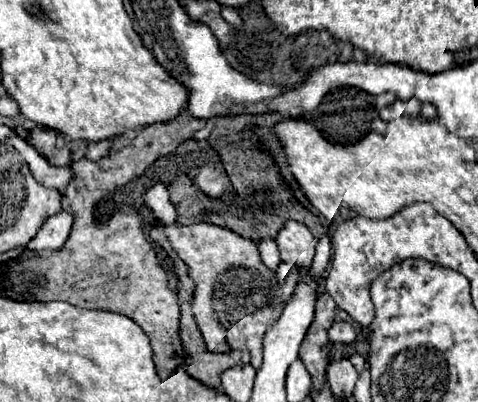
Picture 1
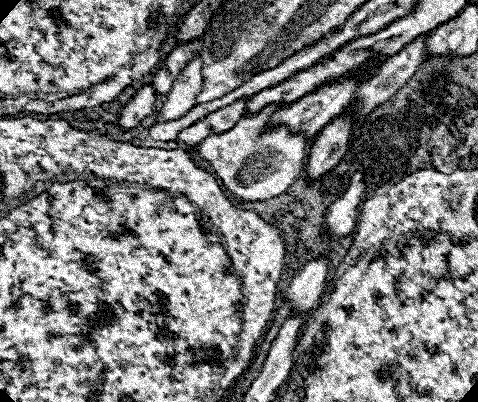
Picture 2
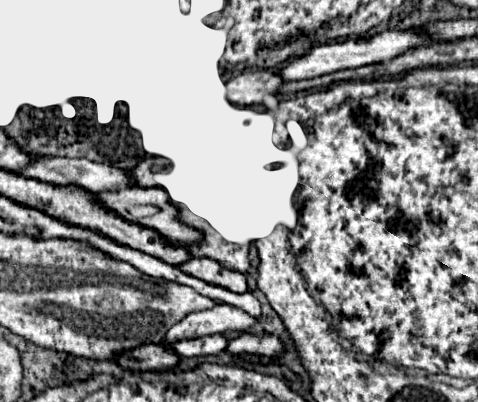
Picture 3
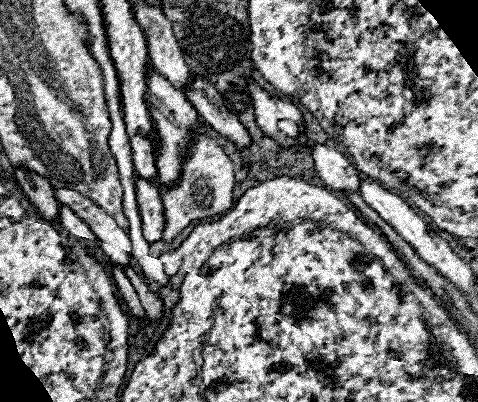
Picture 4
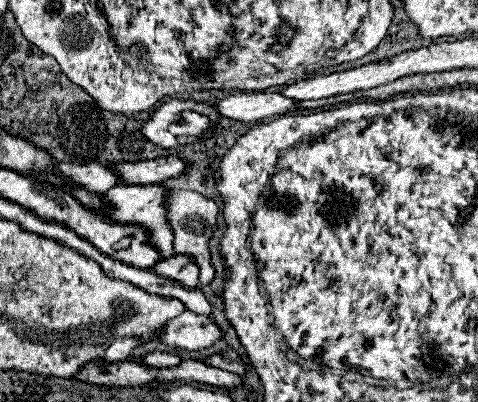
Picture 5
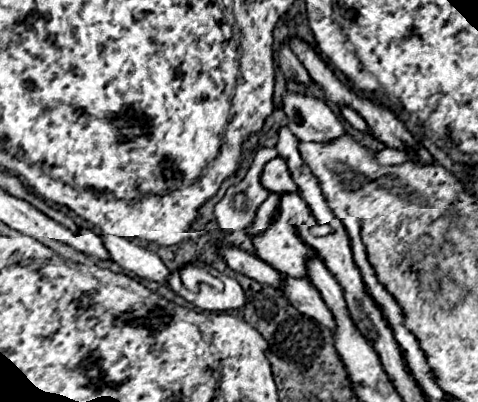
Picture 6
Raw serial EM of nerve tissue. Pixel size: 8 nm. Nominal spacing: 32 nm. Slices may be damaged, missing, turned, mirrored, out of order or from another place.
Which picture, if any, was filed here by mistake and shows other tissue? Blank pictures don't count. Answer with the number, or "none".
1

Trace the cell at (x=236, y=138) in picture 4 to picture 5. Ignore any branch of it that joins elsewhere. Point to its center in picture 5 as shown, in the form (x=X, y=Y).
(x=157, y=172)

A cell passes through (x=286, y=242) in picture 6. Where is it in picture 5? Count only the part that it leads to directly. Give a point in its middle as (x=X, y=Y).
(x=147, y=205)

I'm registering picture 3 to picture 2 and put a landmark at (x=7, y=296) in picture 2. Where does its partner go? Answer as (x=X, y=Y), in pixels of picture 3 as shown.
(x=477, y=319)

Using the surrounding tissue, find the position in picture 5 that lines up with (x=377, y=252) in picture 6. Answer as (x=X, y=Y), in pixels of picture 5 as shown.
(x=79, y=257)

